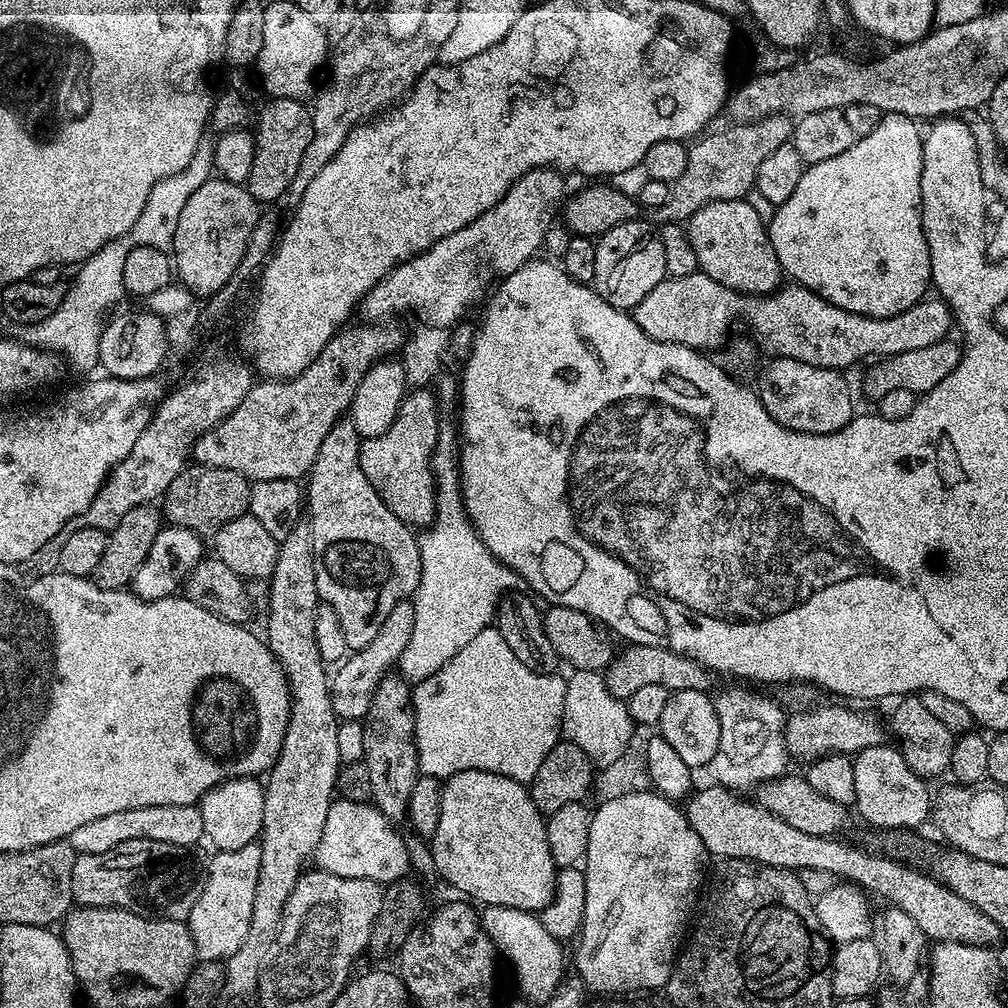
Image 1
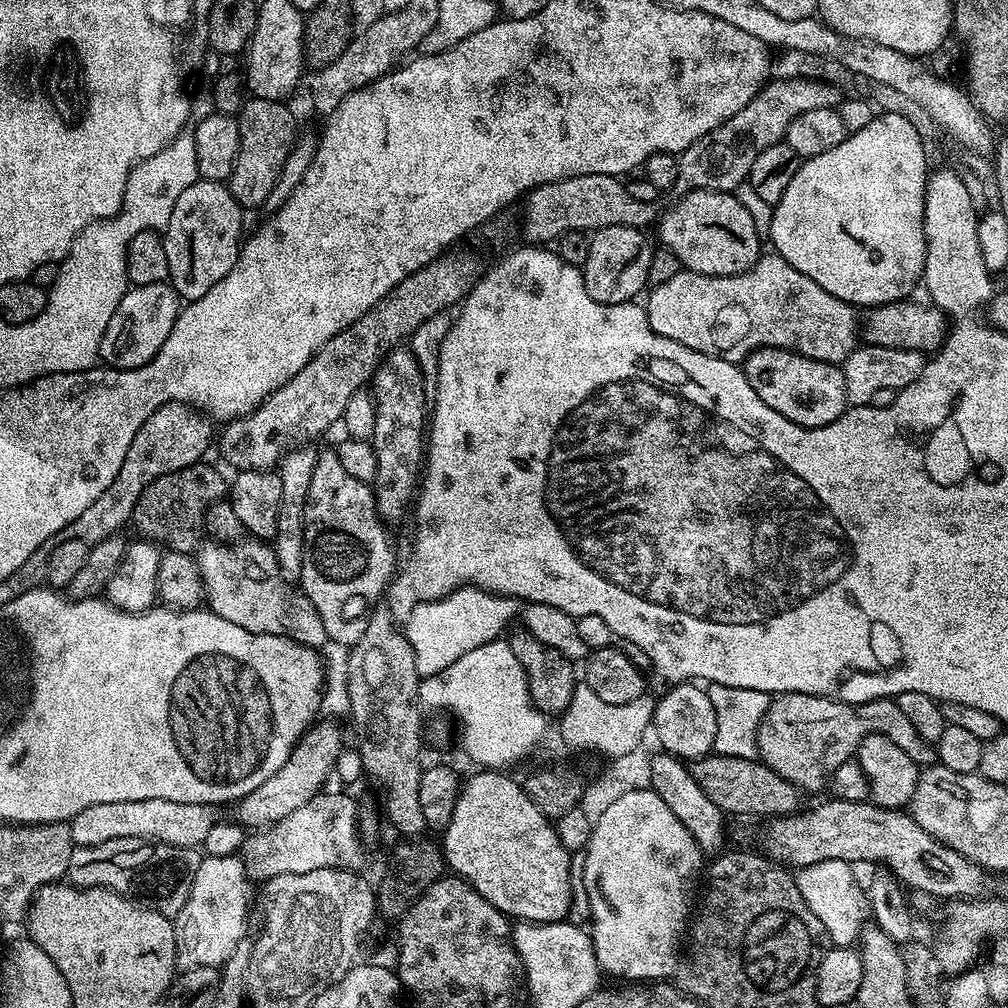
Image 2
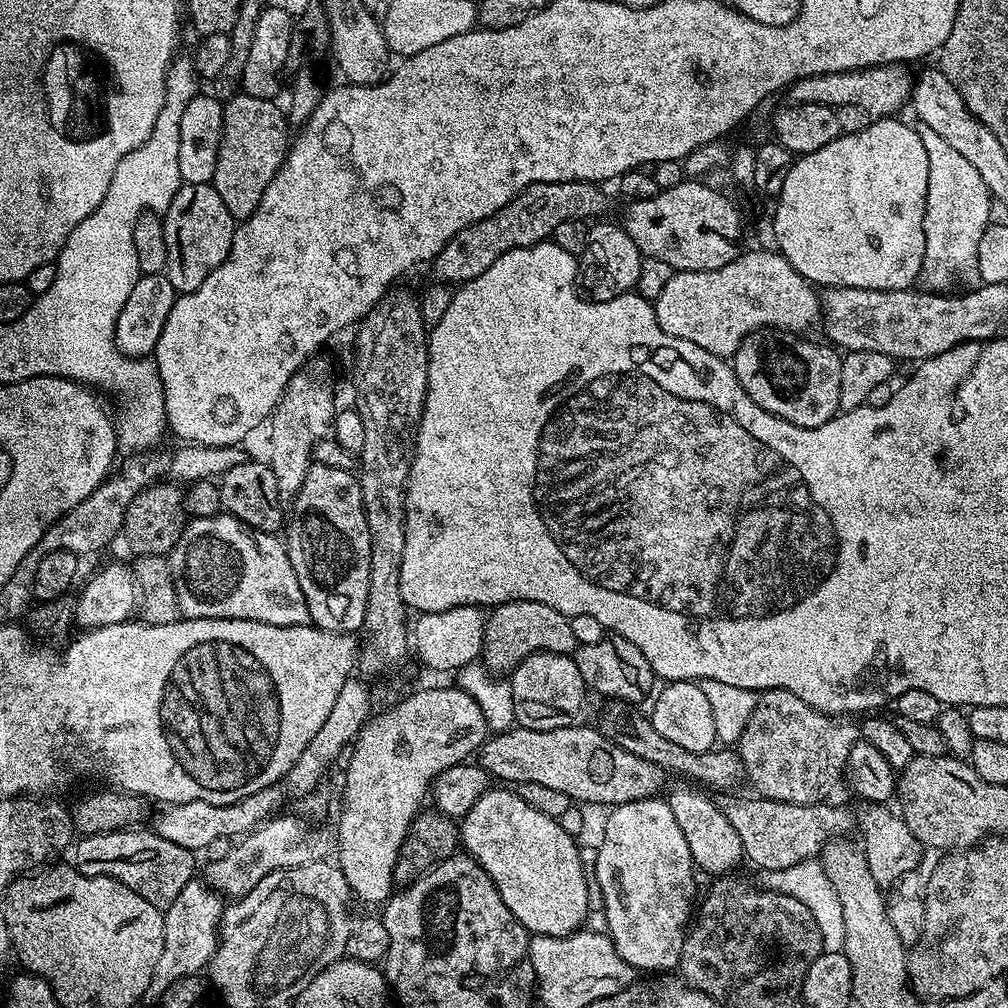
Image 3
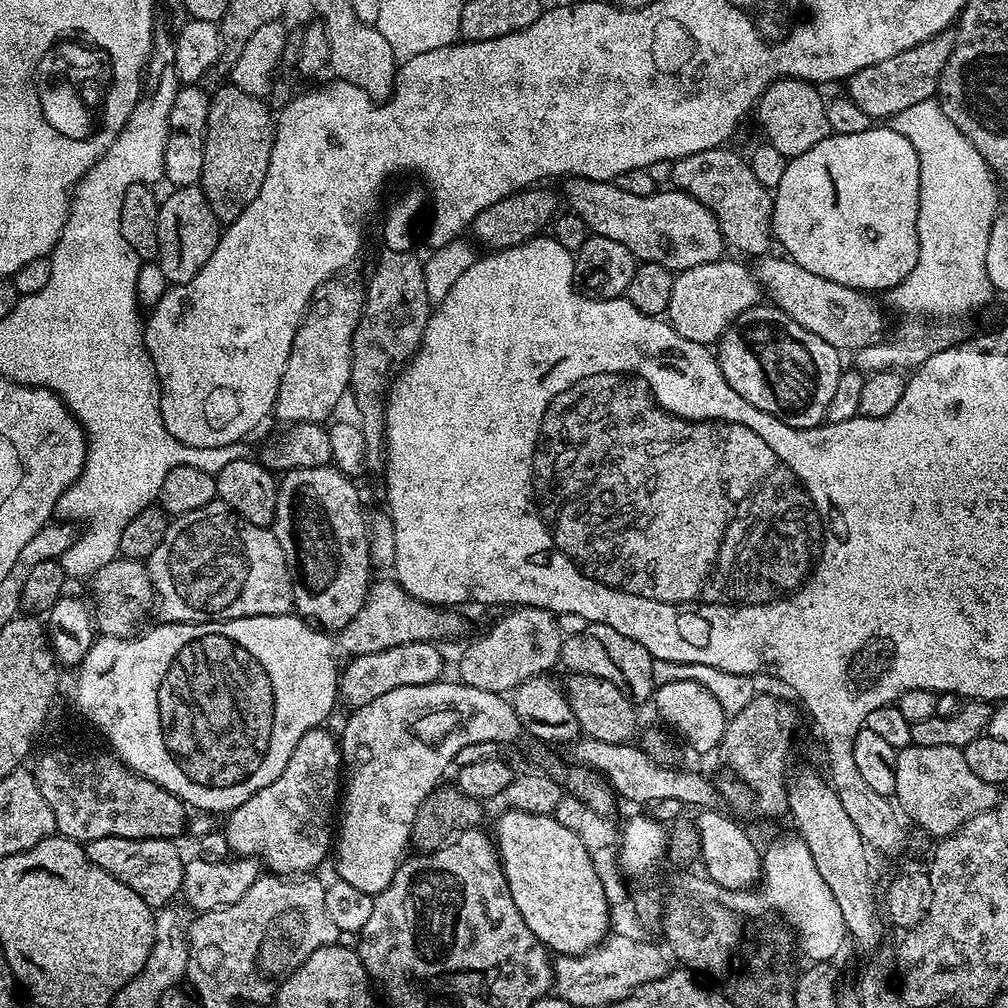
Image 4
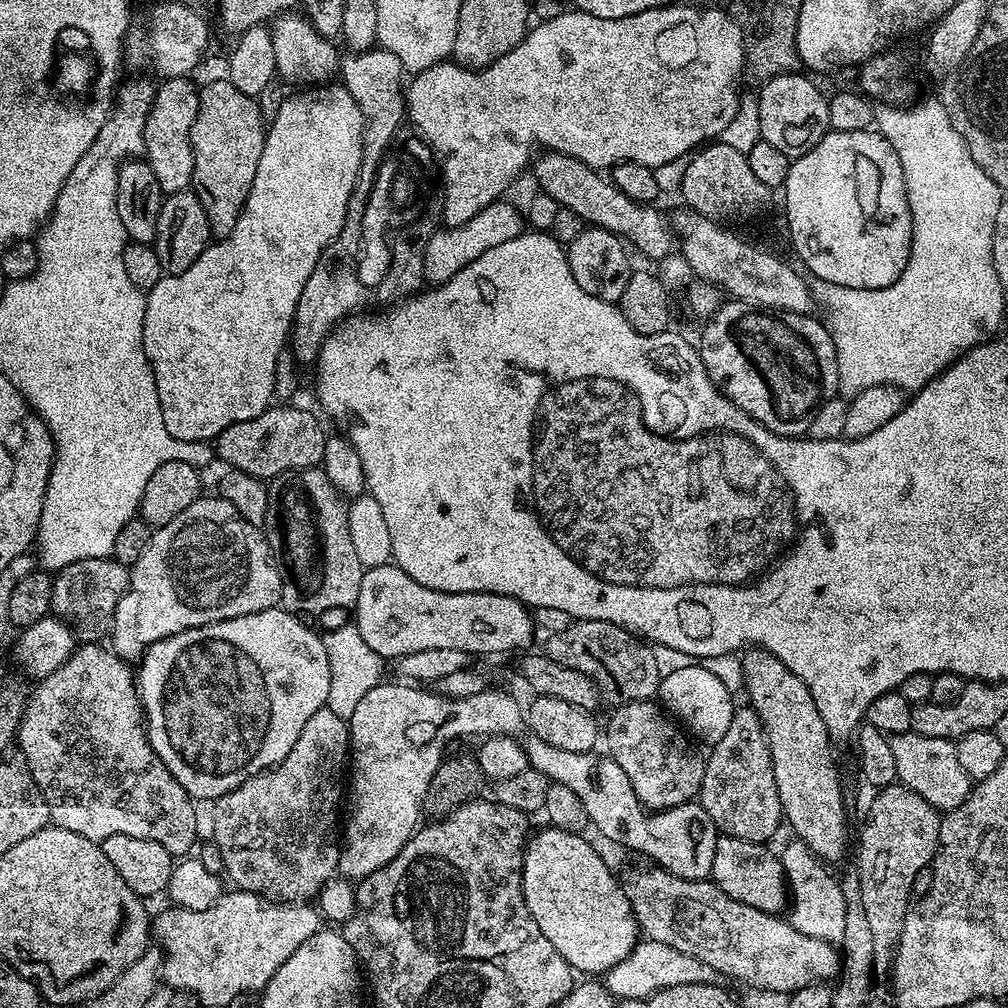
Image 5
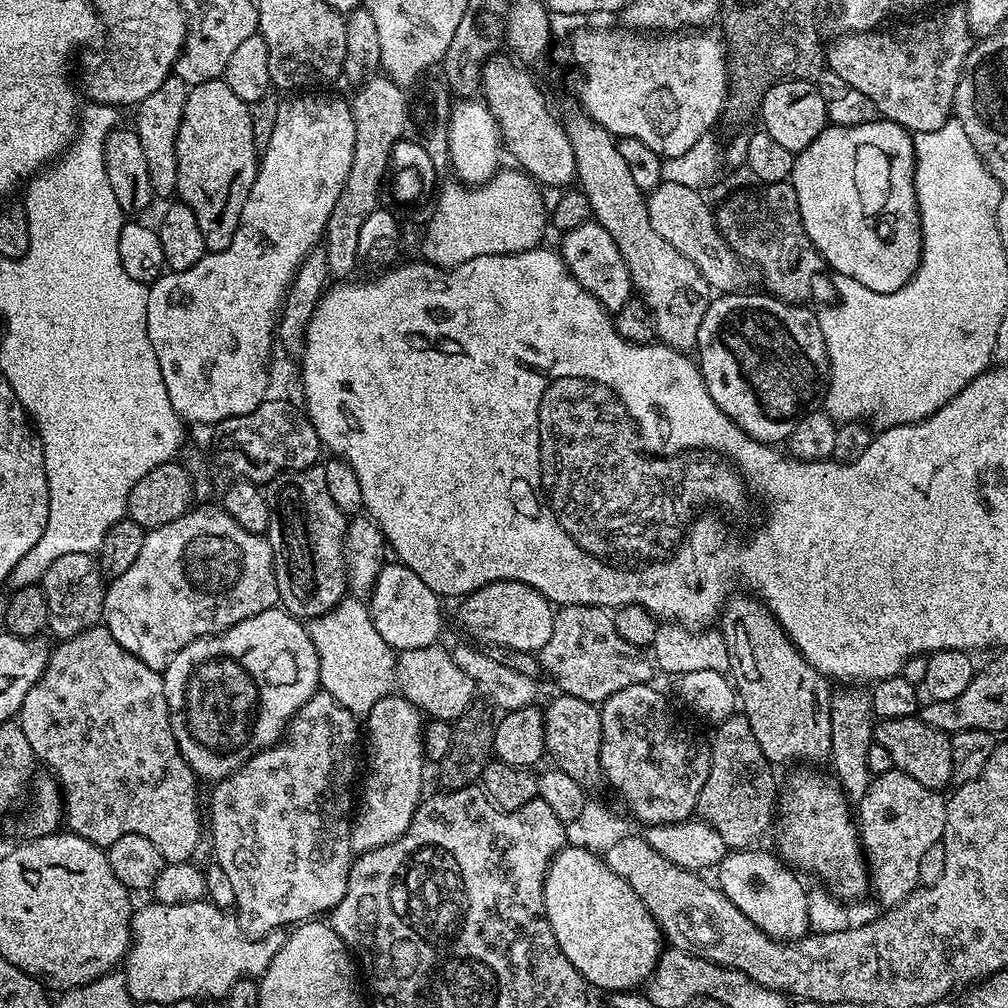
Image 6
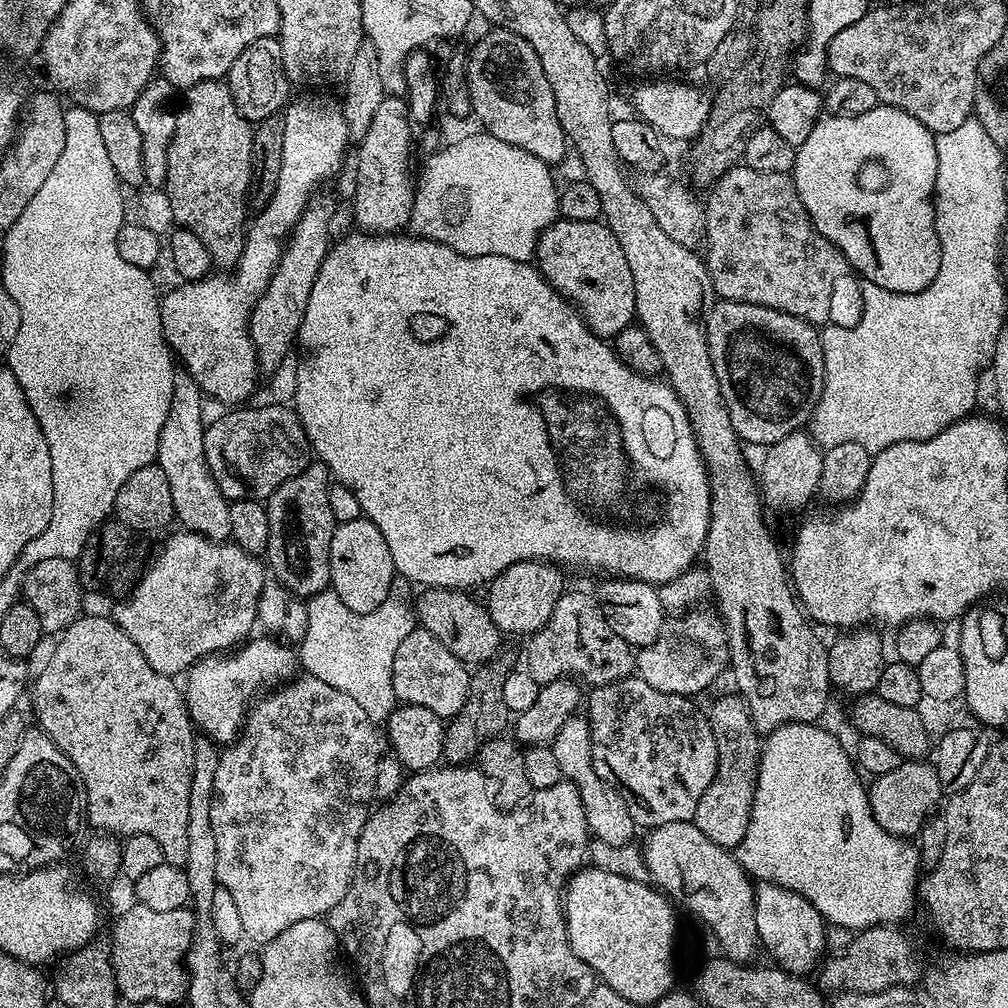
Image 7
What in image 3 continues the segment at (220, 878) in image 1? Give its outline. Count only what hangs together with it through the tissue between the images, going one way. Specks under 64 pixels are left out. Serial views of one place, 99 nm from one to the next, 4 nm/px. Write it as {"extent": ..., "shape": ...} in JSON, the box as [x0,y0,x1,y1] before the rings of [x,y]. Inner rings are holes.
{"extent":[150,878,225,997],"shape":[[[194,878],[182,886],[182,894],[178,894],[164,912],[164,945],[152,979],[150,992],[153,997],[160,997],[170,985],[178,982],[178,978],[203,973],[212,963],[220,942],[220,919],[225,907],[221,893],[203,879]]]}

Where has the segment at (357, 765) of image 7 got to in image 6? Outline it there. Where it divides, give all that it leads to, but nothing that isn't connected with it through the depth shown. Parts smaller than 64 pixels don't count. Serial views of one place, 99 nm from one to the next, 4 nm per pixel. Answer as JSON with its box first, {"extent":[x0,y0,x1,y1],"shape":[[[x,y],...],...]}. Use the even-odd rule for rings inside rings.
{"extent":[212,690,362,938],"shape":[[[318,690],[298,709],[288,724],[288,730],[284,733],[279,744],[270,748],[261,748],[255,756],[251,756],[243,766],[234,774],[230,774],[224,780],[215,781],[212,792],[212,848],[216,851],[214,862],[226,870],[230,882],[234,886],[234,898],[236,899],[234,910],[238,915],[240,929],[247,936],[259,938],[271,932],[283,929],[283,924],[296,926],[301,922],[307,922],[313,918],[323,917],[337,908],[346,894],[348,875],[352,869],[354,853],[350,846],[350,834],[352,822],[350,817],[354,812],[354,789],[358,784],[358,772],[356,776],[356,763],[362,760],[362,724],[357,716],[338,698],[334,698],[329,692]]]}

